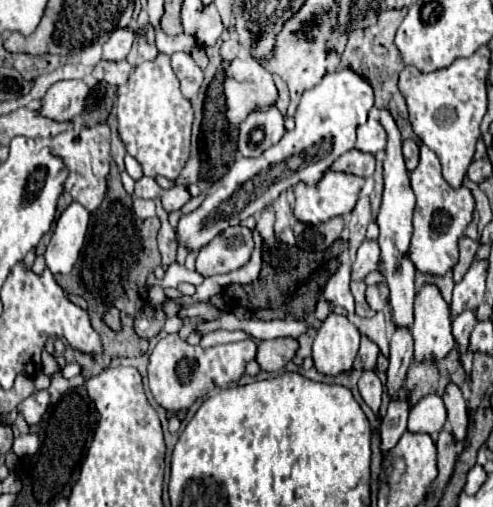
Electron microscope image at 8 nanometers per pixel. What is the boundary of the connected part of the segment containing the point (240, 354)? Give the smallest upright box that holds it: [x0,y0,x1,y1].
[149,334,257,412]

